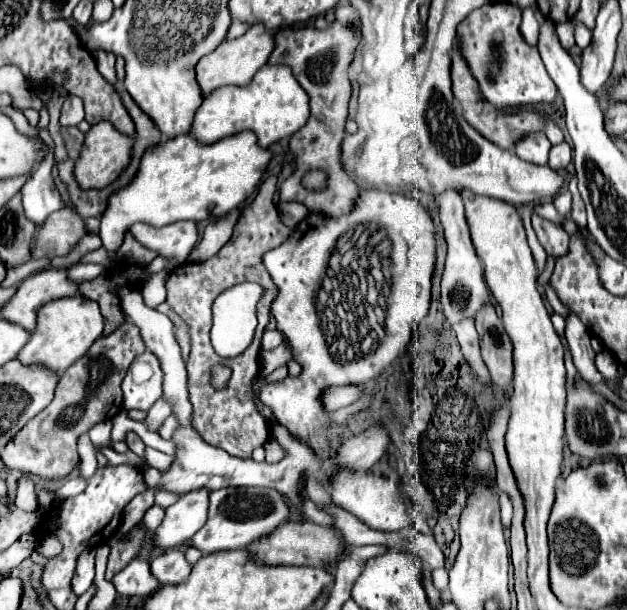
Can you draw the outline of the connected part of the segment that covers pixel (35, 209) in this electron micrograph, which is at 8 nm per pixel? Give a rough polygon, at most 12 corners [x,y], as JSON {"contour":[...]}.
{"contour":[[48,130],[39,136],[48,145],[46,159],[24,183],[26,217],[44,225],[66,203],[50,175],[54,142]]}

